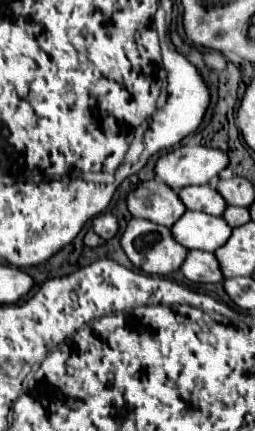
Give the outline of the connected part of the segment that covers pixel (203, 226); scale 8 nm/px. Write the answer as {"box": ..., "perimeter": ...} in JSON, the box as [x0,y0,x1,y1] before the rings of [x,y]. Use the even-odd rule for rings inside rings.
{"box":[171,211,231,251],"perimeter":[[[185,211],[185,215],[171,227],[173,237],[185,245],[187,249],[201,249],[201,251],[217,251],[219,247],[223,247],[227,243],[227,239],[231,237],[231,227],[227,227],[227,223],[223,223],[223,217],[215,217],[215,215],[207,215],[201,211]]]}

